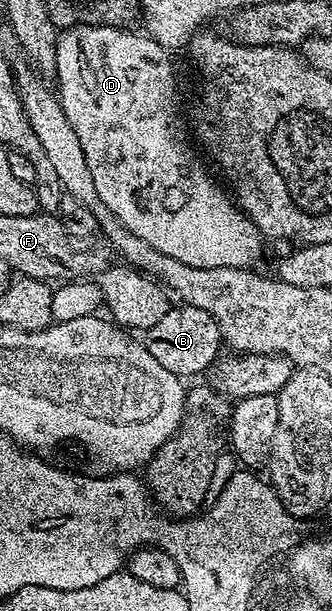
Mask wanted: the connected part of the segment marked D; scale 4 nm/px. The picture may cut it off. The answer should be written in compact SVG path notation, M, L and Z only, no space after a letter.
M71 26L63 29L58 36L58 51L56 52L56 79L58 78L58 84L56 83L56 93L59 101L62 102L64 114L68 118L68 123L71 124L73 131L76 132L77 139L80 140L80 145L84 150L84 156L87 157L88 169L92 172L92 181L96 184L96 192L100 196L100 200L106 205L108 212L112 212L116 216L116 220L120 220L120 224L124 224L124 228L128 228L128 232L136 232L136 236L140 236L140 240L145 240L148 244L152 244L152 248L156 248L156 252L164 252L166 256L172 256L184 264L188 264L192 268L240 268L241 270L245 270L253 267L255 265L253 262L262 254L264 236L258 231L256 223L236 205L235 199L231 197L225 189L222 191L221 188L210 179L209 172L202 167L202 162L198 159L199 151L196 149L192 138L192 143L190 143L190 138L186 135L186 122L182 119L182 106L178 103L178 82L174 79L174 66L170 63L170 58L172 58L171 51L166 50L161 44L154 41L153 38L147 36L145 33L139 32L139 34L133 34L134 32L133 29L123 28L121 26Z

